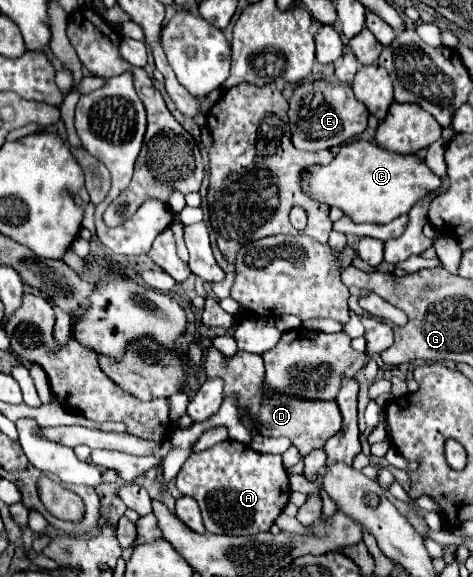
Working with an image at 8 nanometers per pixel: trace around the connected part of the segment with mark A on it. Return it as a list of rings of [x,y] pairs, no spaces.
[[[230,439],[212,449],[192,453],[176,475],[176,487],[180,495],[198,501],[204,527],[214,535],[258,535],[268,531],[290,497],[280,455],[256,453],[248,445]]]

